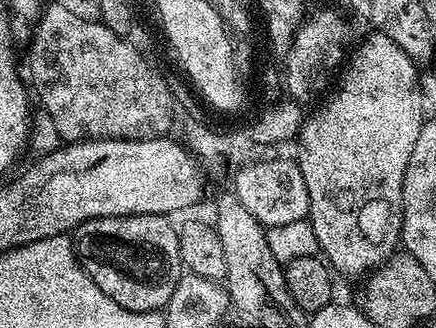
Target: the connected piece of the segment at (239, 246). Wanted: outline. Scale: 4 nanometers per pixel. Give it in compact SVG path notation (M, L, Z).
M222 199L222 206L216 209L216 216L218 216L216 230L220 237L220 245L224 245L224 261L226 262L224 286L236 287L238 281L234 277L238 277L238 275L240 277L260 277L260 281L264 281L270 287L272 297L276 299L276 303L280 307L284 305L294 307L291 296L288 297L288 301L282 301L276 295L278 291L282 291L284 295L290 294L286 288L286 272L283 264L278 263L276 257L272 257L272 249L268 249L267 228L258 223L256 217L238 199Z

